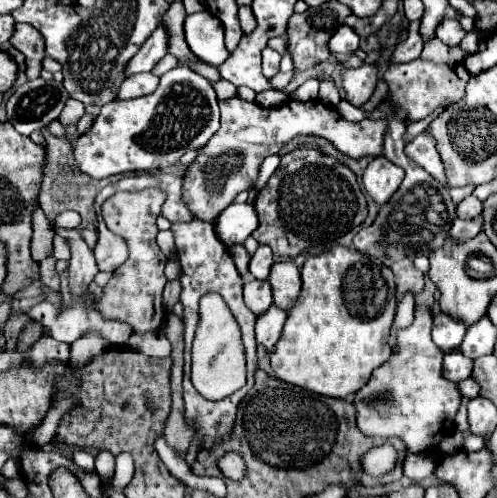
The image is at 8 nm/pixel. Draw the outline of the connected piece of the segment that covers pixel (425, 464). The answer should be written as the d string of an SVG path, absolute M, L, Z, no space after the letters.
M409 453L403 463L403 475L413 481L421 481L433 473L433 465L435 457L431 453L419 453L419 455Z

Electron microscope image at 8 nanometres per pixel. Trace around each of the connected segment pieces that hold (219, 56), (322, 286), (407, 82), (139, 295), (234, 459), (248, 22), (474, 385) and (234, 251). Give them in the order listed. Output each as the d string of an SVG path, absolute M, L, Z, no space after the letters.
M209 11L187 15L185 37L189 49L209 65L219 67L231 55L223 41L223 27Z
M343 245L324 249L317 255L309 255L301 269L303 289L297 303L289 311L289 319L283 327L283 335L271 353L271 367L281 381L299 385L319 395L345 399L359 391L373 369L383 365L391 357L387 343L389 331L397 311L397 289L391 269L375 257L367 257L361 251L351 251Z
M431 39L425 43L421 56L409 63L401 65L389 65L383 79L389 83L391 99L393 99L393 111L403 115L403 121L409 125L413 121L421 121L429 117L439 107L449 107L465 97L465 85L469 79L469 73L463 65L457 67L445 67L444 58L449 53L463 53L457 47L449 47L441 43L439 39Z
M149 189L143 193L115 193L101 205L101 215L107 229L125 239L129 247L129 259L113 273L111 281L103 287L101 299L93 301L93 309L99 311L103 319L129 323L135 333L157 331L165 321L165 305L161 293L167 283L163 275L167 257L155 243L155 237L159 233L155 219L161 213L163 199L165 197L161 195L161 191Z
M227 453L221 461L219 461L219 469L221 473L227 477L227 479L243 479L245 477L245 465L243 465L243 459L241 455L237 453Z
M245 5L245 7L239 7L239 21L241 21L241 29L245 31L245 33L251 33L253 29L255 29L255 15L253 15L253 11L251 11L251 7L249 5Z
M471 377L459 383L459 391L461 391L461 395L463 395L463 397L467 397L467 399L477 397L477 395L479 395L479 389L481 389L481 387L479 387L479 383L477 383L477 381L473 381Z
M233 245L231 249L231 255L233 255L233 261L235 261L235 265L237 265L237 271L243 275L243 277L247 277L247 273L249 273L249 259L251 259L251 255L247 253L247 249L245 249L245 245Z

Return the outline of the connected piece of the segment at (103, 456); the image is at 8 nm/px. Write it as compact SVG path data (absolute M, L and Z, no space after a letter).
M101 451L97 461L95 461L95 473L99 475L101 481L107 481L113 477L113 465L115 465L113 457L107 451Z

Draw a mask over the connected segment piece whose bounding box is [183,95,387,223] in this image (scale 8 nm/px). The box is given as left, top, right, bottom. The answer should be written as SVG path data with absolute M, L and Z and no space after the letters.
M237 95L219 101L221 109L221 129L207 141L205 147L197 151L197 157L187 167L183 175L183 203L191 215L199 221L213 223L225 207L229 207L241 191L255 185L259 177L259 167L265 157L277 155L291 139L299 135L317 135L333 143L337 151L351 159L379 157L383 153L383 135L387 131L387 119L363 119L351 123L343 119L337 109L325 105L317 99L283 103L279 107L261 107L251 101L243 101Z

